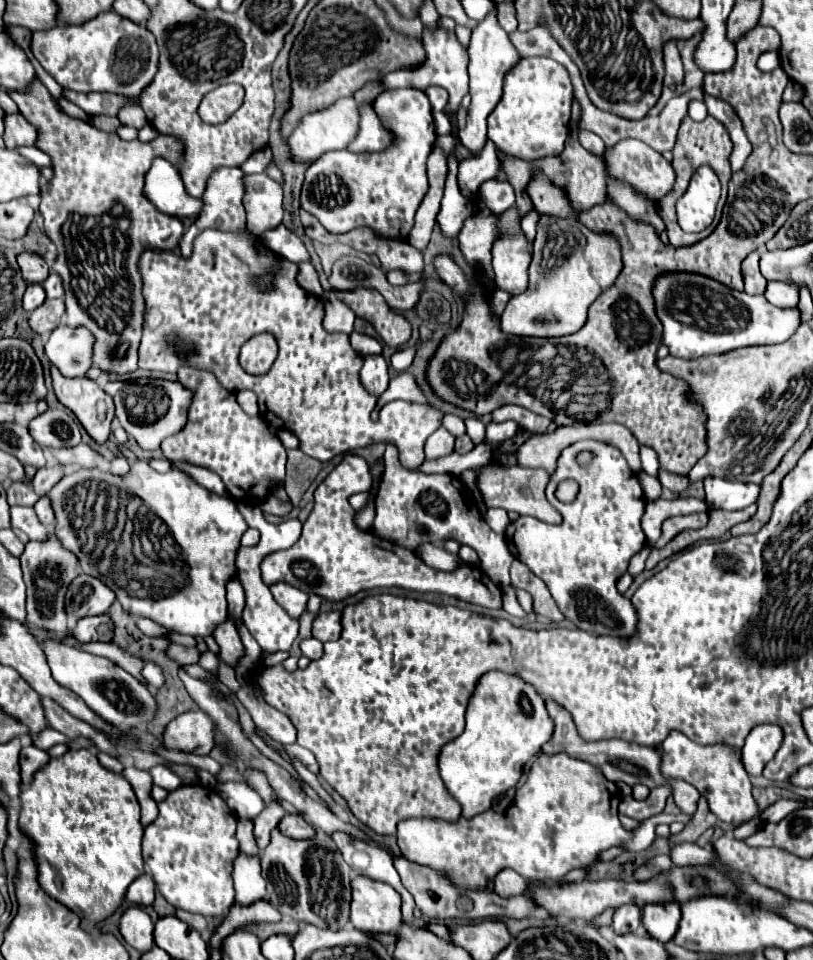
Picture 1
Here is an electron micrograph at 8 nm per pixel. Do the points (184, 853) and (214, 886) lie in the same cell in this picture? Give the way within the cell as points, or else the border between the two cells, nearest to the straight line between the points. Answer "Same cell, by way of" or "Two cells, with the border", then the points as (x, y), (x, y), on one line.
Same cell, by way of (187, 856), (196, 869)

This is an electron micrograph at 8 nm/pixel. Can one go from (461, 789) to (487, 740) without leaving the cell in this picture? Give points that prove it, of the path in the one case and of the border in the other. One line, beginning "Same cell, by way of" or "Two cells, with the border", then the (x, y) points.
Same cell, by way of (465, 789)

